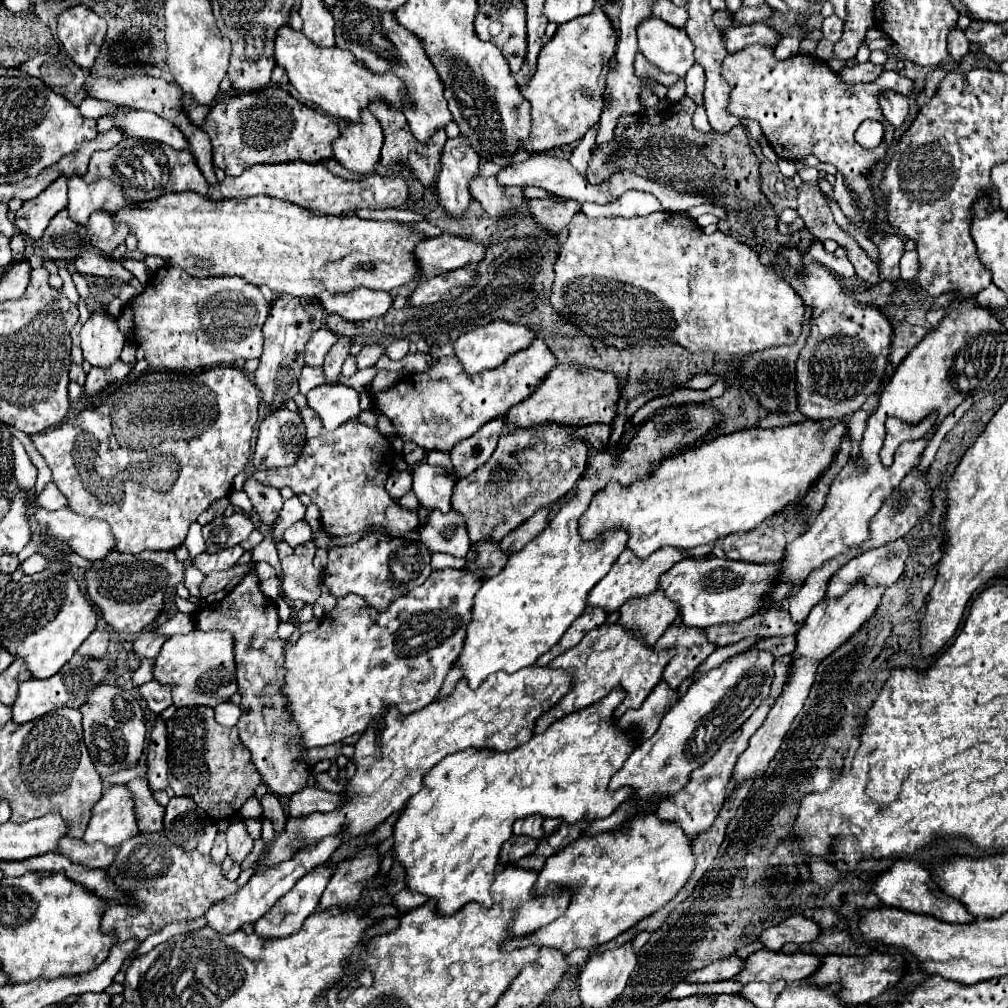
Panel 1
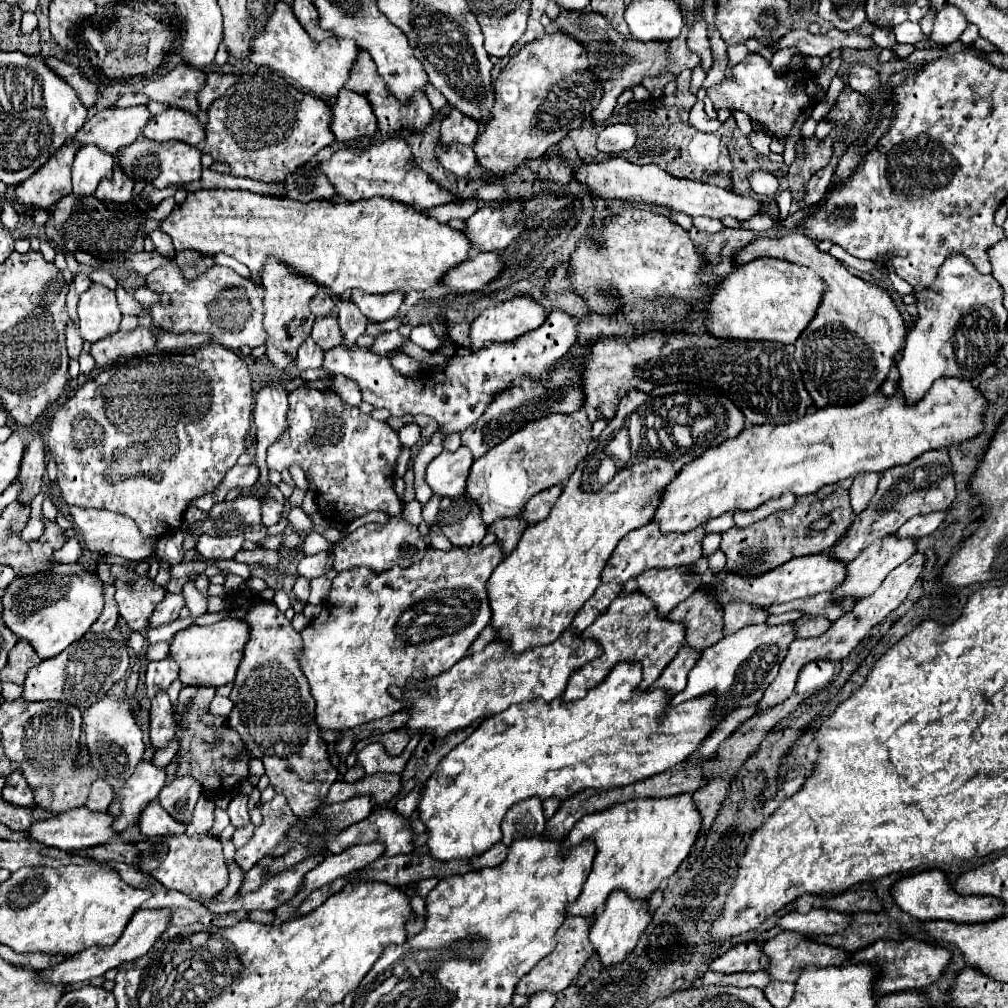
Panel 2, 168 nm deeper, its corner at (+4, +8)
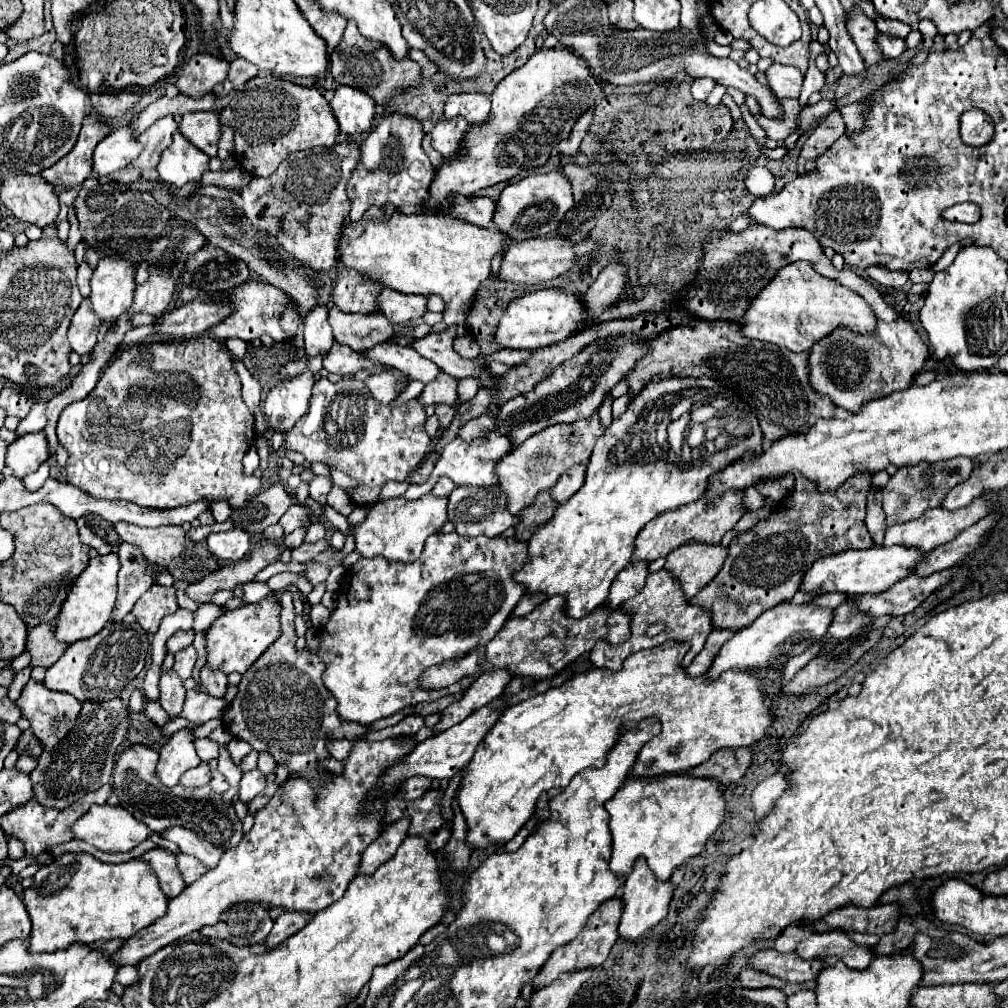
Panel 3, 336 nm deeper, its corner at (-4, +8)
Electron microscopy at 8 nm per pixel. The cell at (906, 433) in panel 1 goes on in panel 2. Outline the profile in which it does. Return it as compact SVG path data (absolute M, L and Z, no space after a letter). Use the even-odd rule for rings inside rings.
M941 379L935 385L931 385L929 393L925 393L925 397L913 407L905 407L903 397L899 393L895 393L893 397L883 397L881 393L873 393L859 403L841 405L841 407L829 405L791 423L751 425L743 429L737 437L725 439L721 445L705 449L691 463L683 465L677 477L673 477L673 481L663 489L661 503L655 511L653 521L659 525L661 533L671 533L671 531L687 533L705 525L709 519L721 517L727 511L757 509L759 505L777 499L787 491L797 497L811 495L825 485L833 485L861 471L881 473L895 465L907 465L909 461L913 461L913 457L919 457L929 449L943 449L979 435L983 431L981 427L983 409L985 409L985 399L971 385L971 381Z

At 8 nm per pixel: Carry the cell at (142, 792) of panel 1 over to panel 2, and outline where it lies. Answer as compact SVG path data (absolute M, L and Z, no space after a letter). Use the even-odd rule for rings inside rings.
M151 801L151 805L147 805L141 813L139 831L145 837L157 837L169 833L183 833L185 825L177 823L157 801Z

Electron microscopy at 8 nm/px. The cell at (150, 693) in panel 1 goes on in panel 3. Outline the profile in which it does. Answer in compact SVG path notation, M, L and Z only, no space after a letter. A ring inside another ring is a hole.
M189 645L189 647L181 649L179 653L175 653L175 665L173 665L173 669L177 671L177 675L181 679L187 679L187 677L191 677L195 661L197 661L197 651L195 651L193 645Z

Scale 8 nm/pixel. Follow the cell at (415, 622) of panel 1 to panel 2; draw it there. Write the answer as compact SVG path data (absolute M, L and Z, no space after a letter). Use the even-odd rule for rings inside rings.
M493 543L487 547L455 547L451 551L427 549L421 563L409 569L393 567L379 575L363 567L337 573L333 585L339 587L331 589L319 617L301 631L303 649L297 653L301 671L305 671L315 699L317 727L347 731L393 715L401 711L403 705L387 693L389 685L405 685L407 679L433 679L463 659L475 637L489 625L491 607L485 581L501 559L503 553Z

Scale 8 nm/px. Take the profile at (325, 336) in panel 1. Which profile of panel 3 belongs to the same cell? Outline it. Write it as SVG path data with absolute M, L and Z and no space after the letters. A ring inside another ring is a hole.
M335 305L329 309L329 323L333 327L333 337L337 343L349 345L355 351L371 349L377 343L387 341L399 331L413 331L417 325L393 325L391 321L385 321L383 313L345 313L337 309Z

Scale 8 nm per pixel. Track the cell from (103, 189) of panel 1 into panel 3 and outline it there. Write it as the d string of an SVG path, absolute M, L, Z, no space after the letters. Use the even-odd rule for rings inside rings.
M119 127L111 131L95 149L93 155L93 173L95 177L109 177L121 167L127 167L129 161L135 161L143 145L139 143L129 129Z

